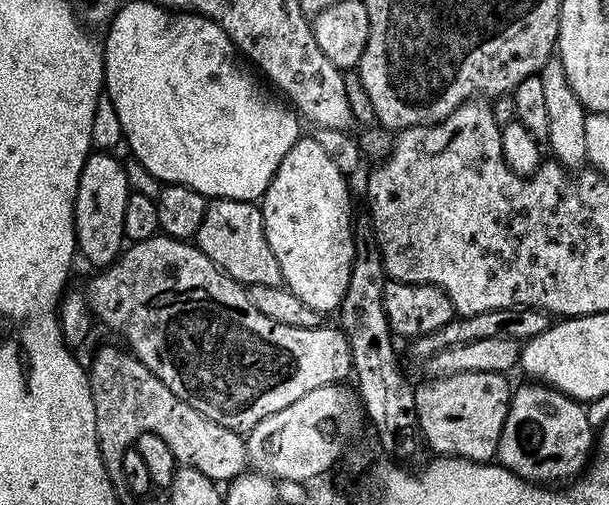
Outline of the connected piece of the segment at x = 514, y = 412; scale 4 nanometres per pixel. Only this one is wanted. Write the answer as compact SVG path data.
M527 382L527 385L514 391L512 404L509 406L508 422L504 425L503 436L500 438L500 448L498 450L498 463L505 470L511 471L517 477L524 479L535 478L534 481L539 482L543 472L539 468L535 468L537 462L535 456L543 442L545 430L543 427L551 422L548 415L552 410L563 416L565 415L565 426L553 434L546 436L546 444L543 450L544 454L553 458L562 456L559 466L558 478L565 480L579 473L584 464L585 458L583 454L587 453L593 446L593 426L588 416L583 412L584 407L578 403L568 403L568 398L562 393L555 393L552 389L543 387L537 382Z

